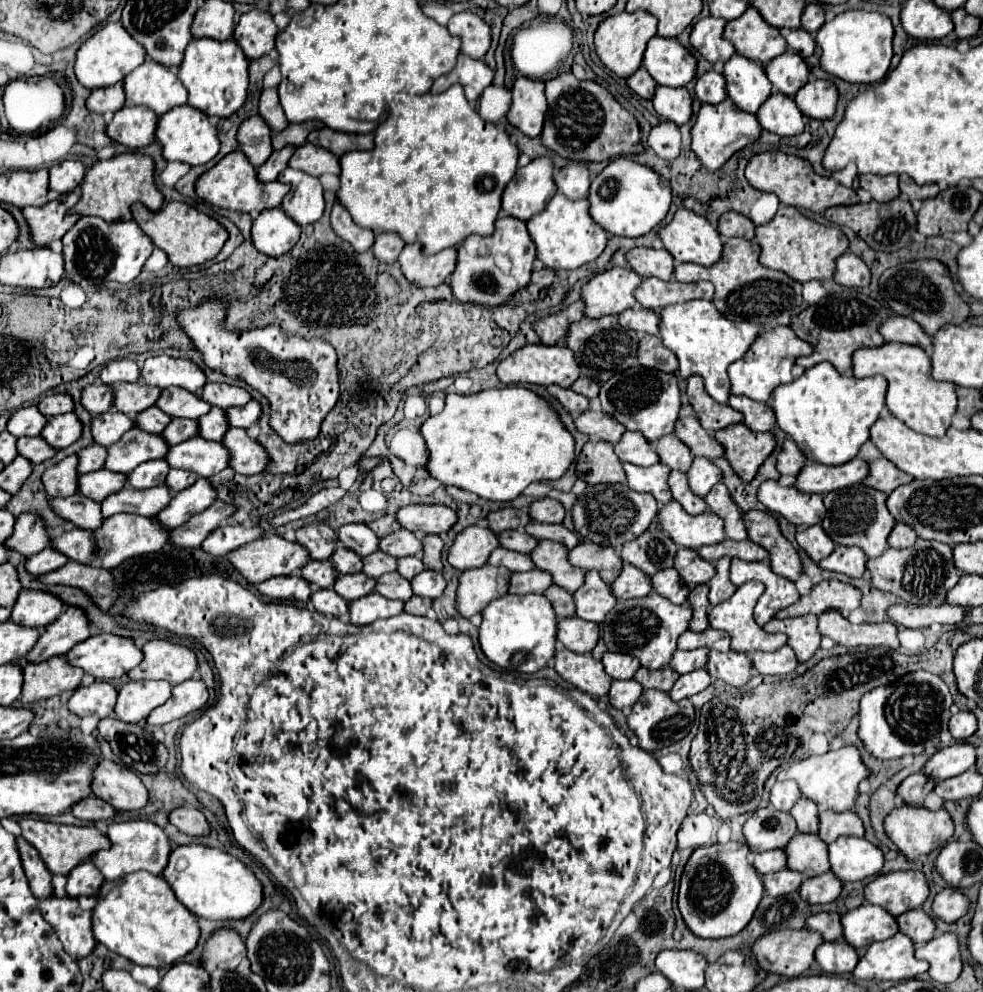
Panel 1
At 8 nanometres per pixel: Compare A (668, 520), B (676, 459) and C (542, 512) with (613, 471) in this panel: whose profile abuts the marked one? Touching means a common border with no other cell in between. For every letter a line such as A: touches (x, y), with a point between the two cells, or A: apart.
A: apart
B: apart
C: apart

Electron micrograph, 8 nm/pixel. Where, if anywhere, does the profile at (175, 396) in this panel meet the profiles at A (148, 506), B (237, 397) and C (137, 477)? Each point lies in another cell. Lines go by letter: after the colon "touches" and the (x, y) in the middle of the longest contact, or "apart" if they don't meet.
A: apart
B: touches (205, 400)
C: apart

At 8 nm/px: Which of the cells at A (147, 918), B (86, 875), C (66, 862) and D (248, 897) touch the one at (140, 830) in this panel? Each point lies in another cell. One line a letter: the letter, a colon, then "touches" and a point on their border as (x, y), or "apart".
A: touches (134, 872)
B: touches (98, 868)
C: touches (103, 849)
D: touches (168, 861)

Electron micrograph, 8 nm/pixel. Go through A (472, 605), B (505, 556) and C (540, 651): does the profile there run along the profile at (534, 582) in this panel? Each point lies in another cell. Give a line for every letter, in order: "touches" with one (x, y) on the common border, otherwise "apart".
A: touches (508, 582)
B: touches (523, 571)
C: touches (525, 594)

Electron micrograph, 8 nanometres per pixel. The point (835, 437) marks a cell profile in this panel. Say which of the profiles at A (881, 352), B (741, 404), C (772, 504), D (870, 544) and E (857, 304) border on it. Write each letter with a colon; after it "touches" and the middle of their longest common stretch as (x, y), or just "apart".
A: touches (875, 375)
B: touches (773, 412)
C: apart
D: apart
E: touches (831, 365)

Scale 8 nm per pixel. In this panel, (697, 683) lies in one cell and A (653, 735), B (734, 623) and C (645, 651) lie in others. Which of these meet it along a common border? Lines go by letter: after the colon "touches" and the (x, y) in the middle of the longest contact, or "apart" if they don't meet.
A: touches (675, 700)
B: apart
C: apart

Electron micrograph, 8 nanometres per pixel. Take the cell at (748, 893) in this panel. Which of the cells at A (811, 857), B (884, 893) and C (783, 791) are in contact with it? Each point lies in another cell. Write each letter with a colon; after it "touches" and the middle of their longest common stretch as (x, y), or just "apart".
A: apart
B: apart
C: apart

